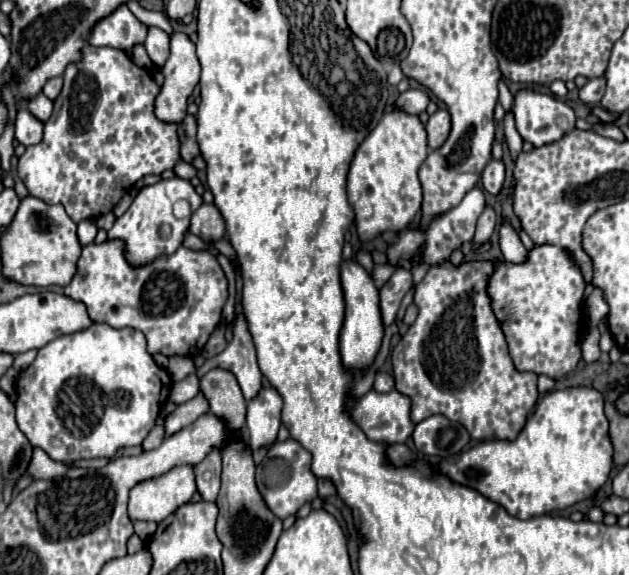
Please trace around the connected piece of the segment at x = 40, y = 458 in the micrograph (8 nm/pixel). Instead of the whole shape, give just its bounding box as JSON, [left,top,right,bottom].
[26,448,70,480]

